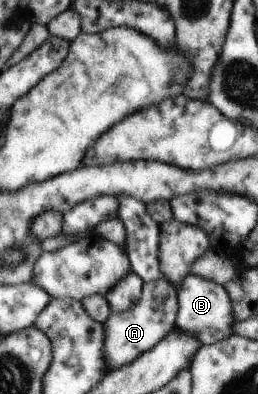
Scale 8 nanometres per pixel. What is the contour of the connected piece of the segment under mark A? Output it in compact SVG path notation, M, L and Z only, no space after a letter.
M169 281L145 283L140 301L129 312L111 313L104 322L104 359L111 370L135 362L142 354L155 349L169 333L175 330L179 310L176 292Z

